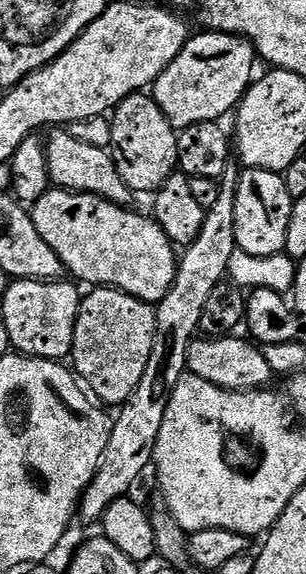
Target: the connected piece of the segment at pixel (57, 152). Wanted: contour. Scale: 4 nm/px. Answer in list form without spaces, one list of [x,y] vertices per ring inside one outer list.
[[[56,128],[47,135],[44,151],[48,161],[48,180],[53,187],[61,190],[72,190],[76,194],[96,194],[119,206],[128,206],[134,191],[122,180],[118,168],[114,164],[111,153],[102,148],[94,148],[94,144],[82,144],[82,140],[74,140],[67,129]]]

